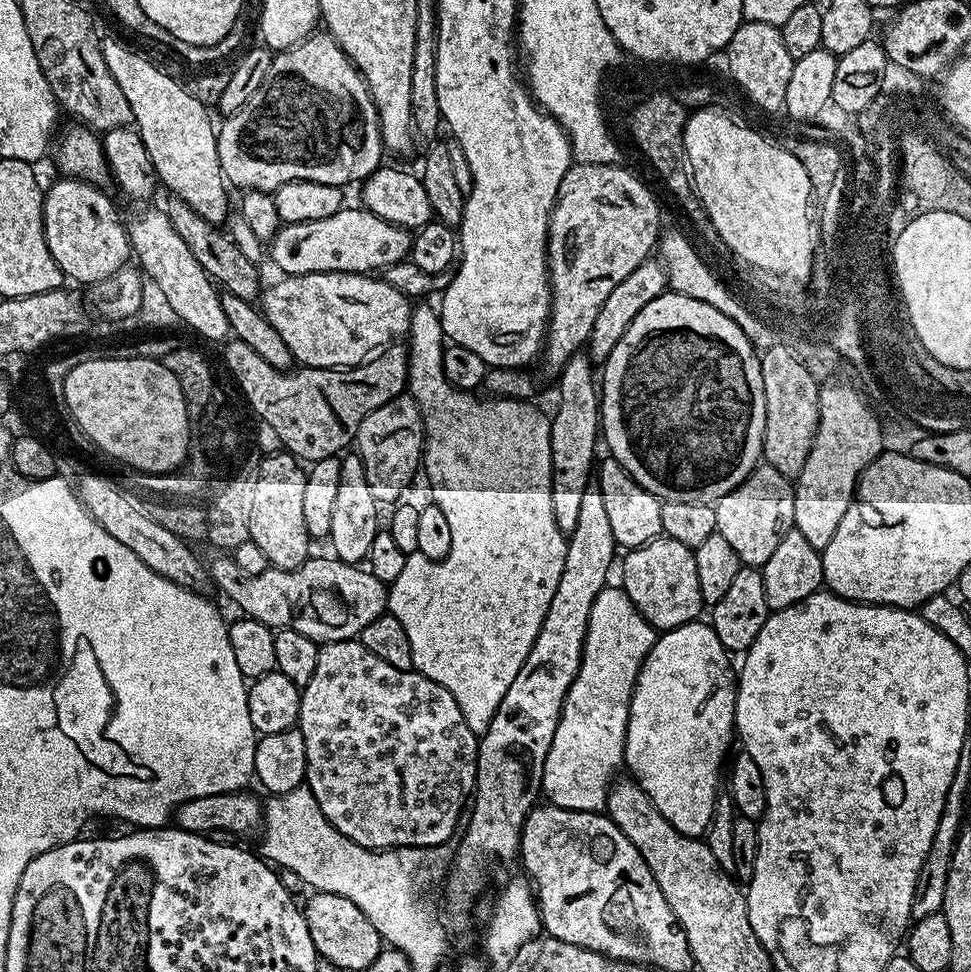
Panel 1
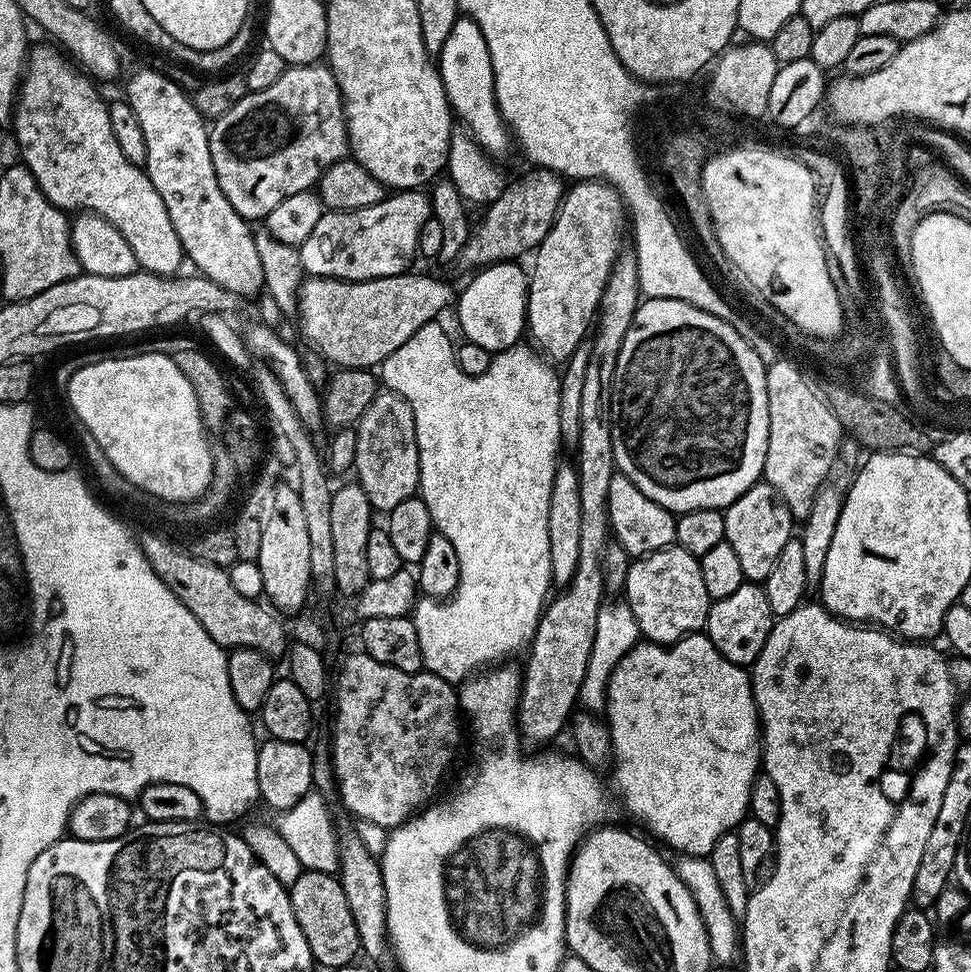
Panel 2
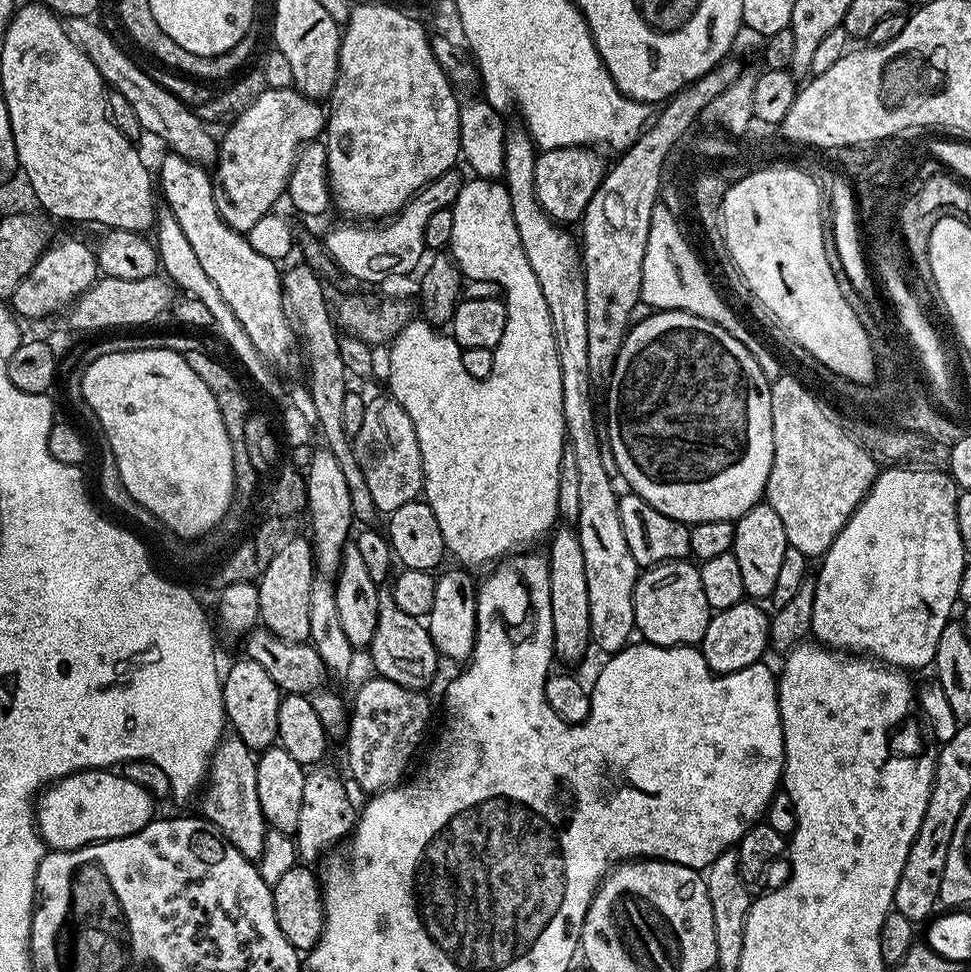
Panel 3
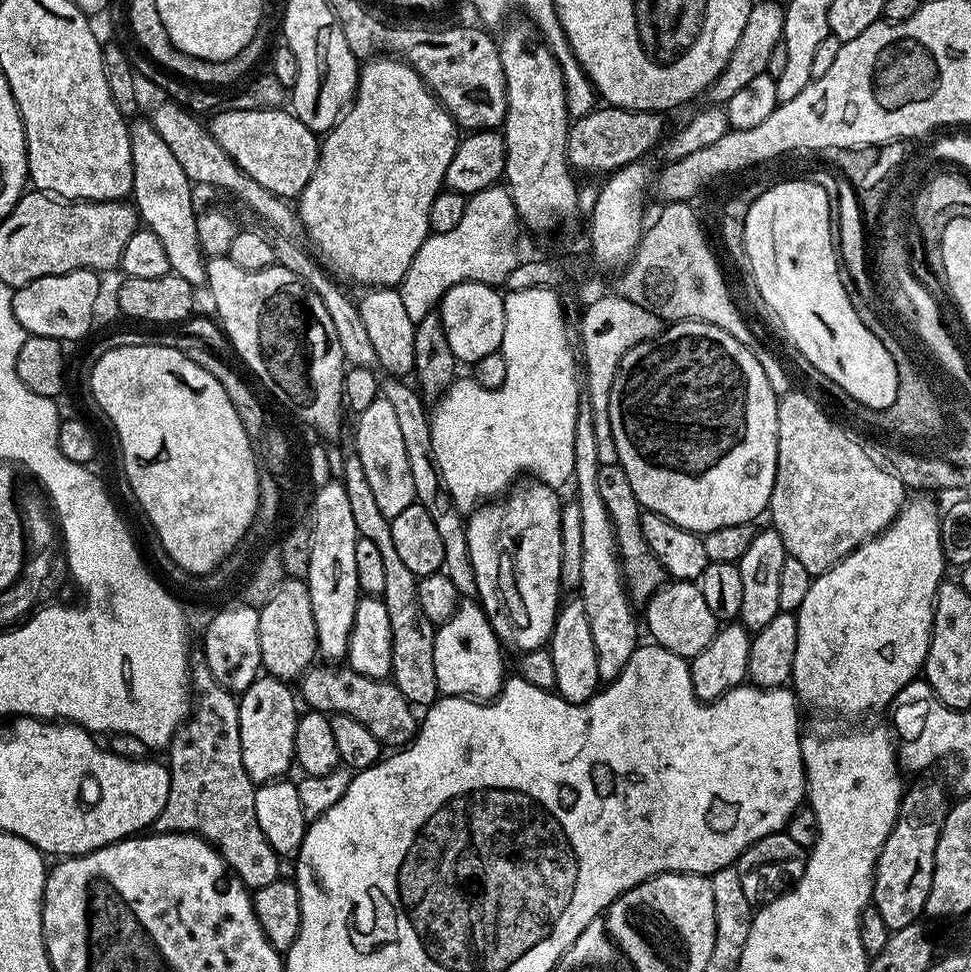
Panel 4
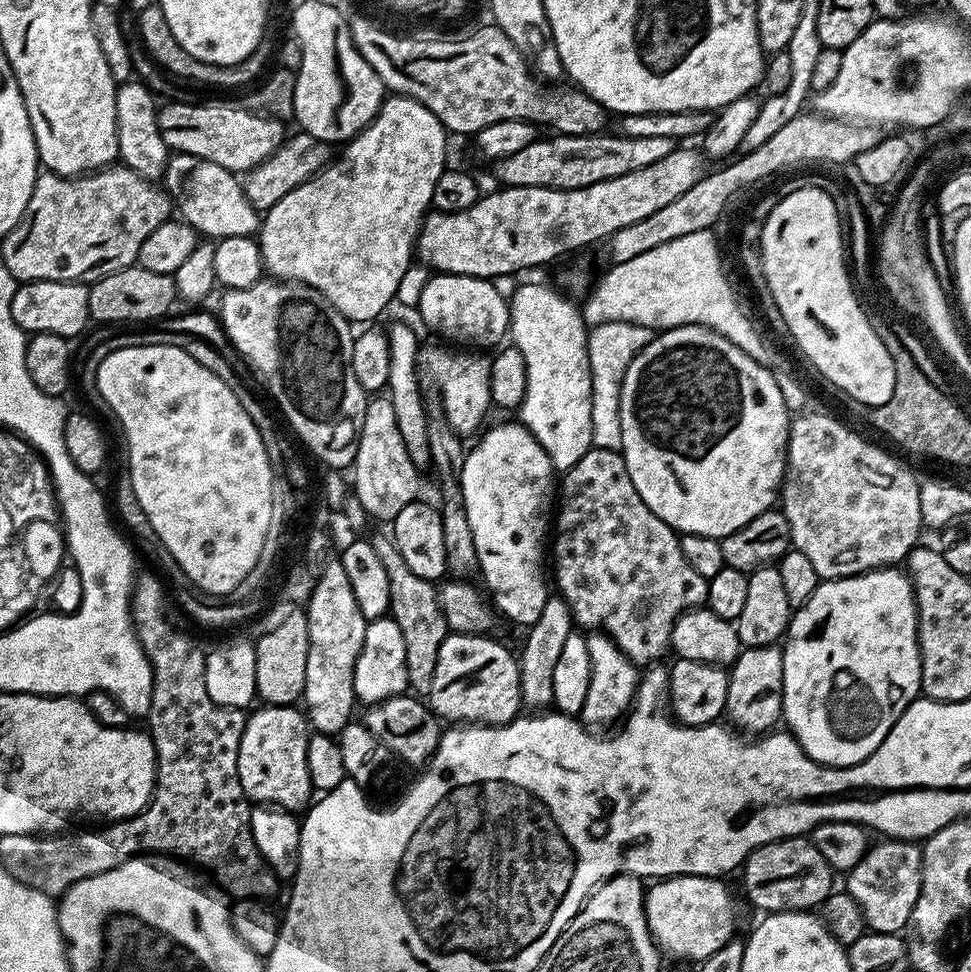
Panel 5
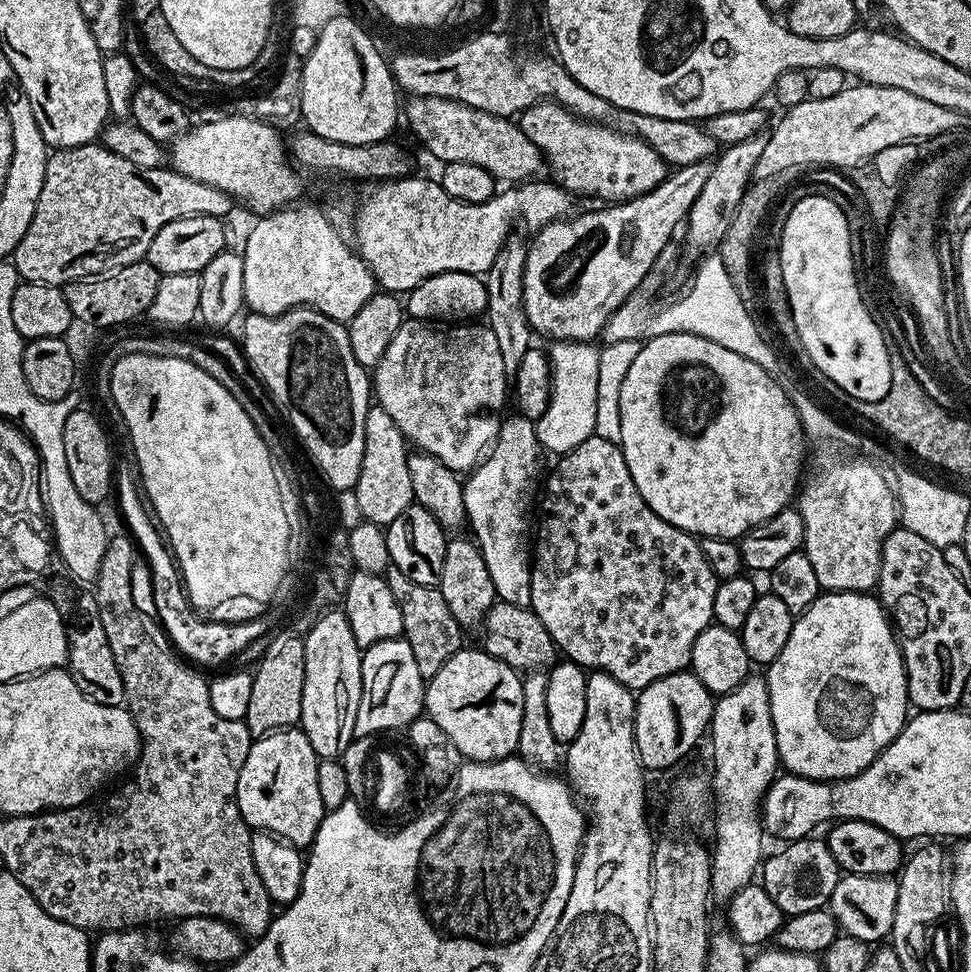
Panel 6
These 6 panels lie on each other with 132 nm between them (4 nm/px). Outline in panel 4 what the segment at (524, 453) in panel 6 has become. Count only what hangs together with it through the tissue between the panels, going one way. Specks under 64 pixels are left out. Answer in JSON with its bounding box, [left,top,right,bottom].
[466,483,562,654]

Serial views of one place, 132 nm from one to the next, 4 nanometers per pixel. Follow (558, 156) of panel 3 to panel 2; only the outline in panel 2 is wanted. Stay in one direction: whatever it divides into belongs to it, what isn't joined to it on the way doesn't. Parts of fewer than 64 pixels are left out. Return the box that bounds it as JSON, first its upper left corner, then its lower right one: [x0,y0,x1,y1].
[454,167,566,270]

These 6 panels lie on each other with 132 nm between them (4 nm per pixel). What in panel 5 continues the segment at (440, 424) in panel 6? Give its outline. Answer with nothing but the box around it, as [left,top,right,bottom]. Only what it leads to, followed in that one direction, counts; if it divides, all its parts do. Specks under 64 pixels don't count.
[418,347,493,434]

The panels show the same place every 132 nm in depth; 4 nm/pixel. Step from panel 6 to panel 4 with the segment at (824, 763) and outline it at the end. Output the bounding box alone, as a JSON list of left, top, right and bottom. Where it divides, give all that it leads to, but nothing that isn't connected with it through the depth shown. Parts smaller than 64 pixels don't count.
[790,494,946,716]

